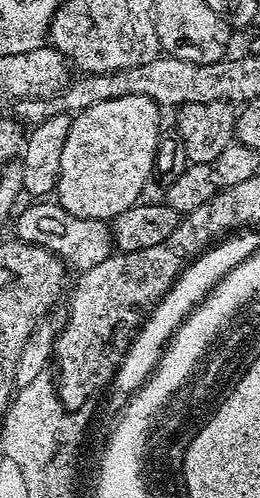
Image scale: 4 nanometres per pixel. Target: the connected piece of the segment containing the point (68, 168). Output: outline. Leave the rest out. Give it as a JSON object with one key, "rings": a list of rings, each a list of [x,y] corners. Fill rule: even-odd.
{"rings":[[[121,96],[117,100],[105,100],[105,104],[93,104],[93,108],[85,108],[81,113],[74,115],[69,128],[69,140],[65,140],[65,149],[61,151],[61,172],[59,173],[59,182],[55,186],[57,202],[65,212],[72,213],[73,216],[81,218],[100,218],[104,220],[113,220],[121,212],[125,212],[130,206],[136,205],[143,194],[143,189],[147,186],[147,181],[152,181],[153,171],[155,168],[155,153],[157,144],[161,137],[159,130],[159,114],[161,108],[145,96]]]}

